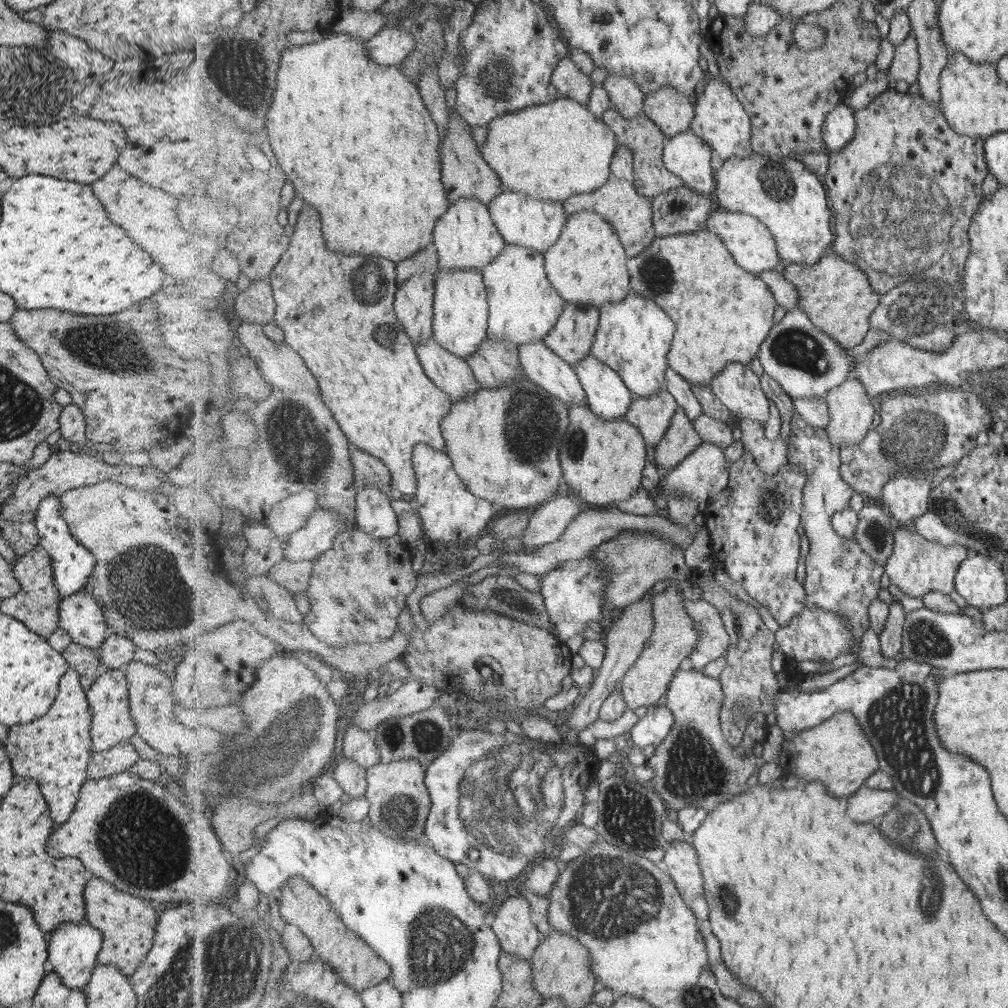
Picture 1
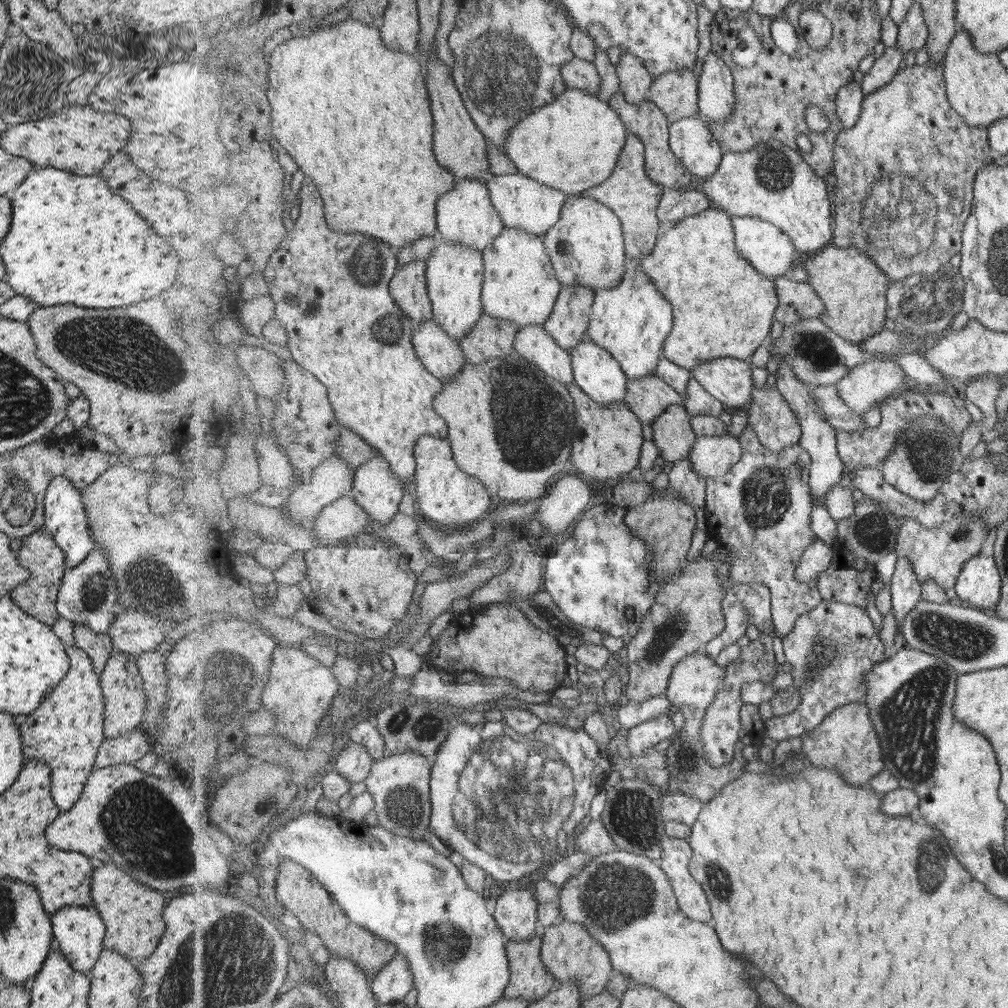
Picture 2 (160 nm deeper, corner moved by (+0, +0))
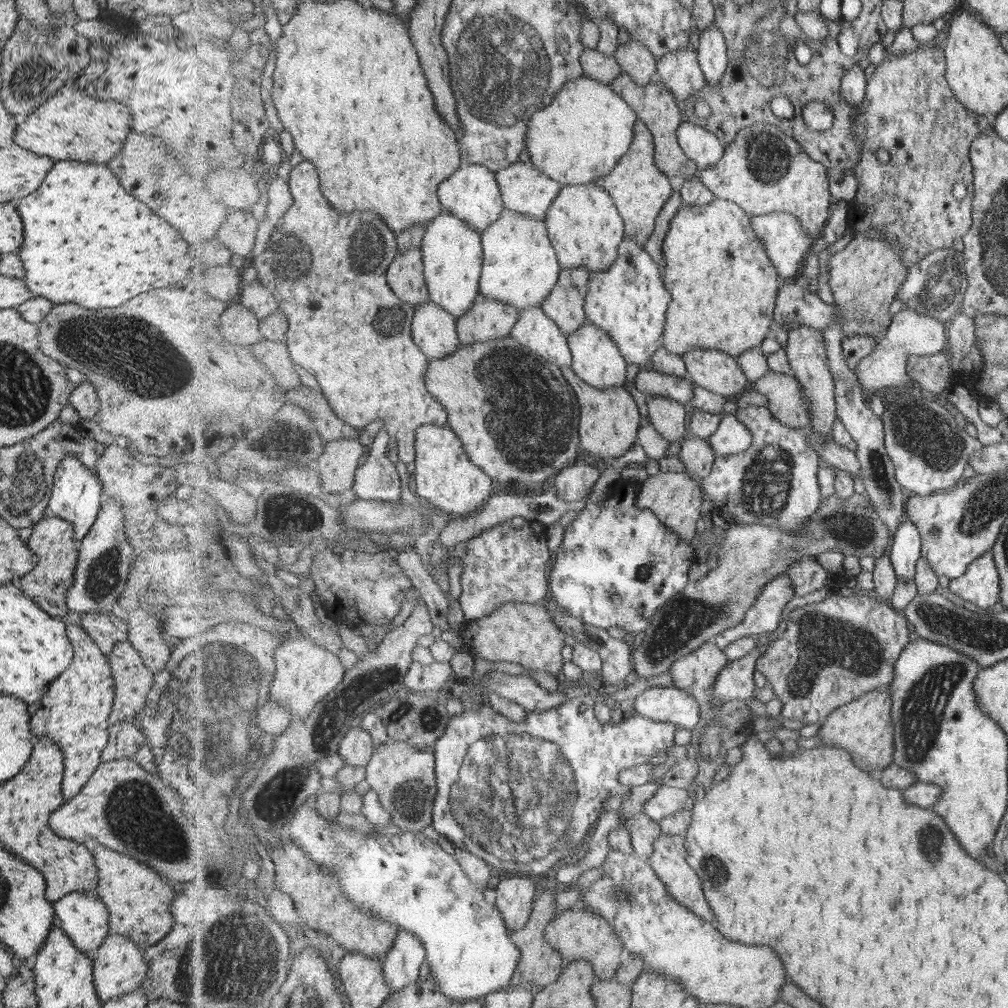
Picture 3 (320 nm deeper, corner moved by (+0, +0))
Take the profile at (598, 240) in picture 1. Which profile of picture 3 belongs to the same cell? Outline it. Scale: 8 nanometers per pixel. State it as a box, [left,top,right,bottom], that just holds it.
[545,182,626,273]

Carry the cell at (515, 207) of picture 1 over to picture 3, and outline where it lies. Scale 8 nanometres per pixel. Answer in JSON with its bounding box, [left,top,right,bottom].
[496,162,564,221]

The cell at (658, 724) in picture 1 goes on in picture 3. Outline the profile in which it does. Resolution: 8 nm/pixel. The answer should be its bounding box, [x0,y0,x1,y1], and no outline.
[430,696,679,876]

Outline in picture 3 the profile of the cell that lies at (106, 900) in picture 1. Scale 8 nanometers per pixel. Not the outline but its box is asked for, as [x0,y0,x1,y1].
[91,845,174,951]

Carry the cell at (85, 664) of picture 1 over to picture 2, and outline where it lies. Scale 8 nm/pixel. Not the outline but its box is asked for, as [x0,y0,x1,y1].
[73,623,111,675]

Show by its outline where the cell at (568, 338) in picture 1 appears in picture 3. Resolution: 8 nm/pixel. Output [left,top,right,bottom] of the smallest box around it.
[542,267,592,336]

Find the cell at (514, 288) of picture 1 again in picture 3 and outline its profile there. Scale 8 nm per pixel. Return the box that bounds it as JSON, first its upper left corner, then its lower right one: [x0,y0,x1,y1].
[480,208,563,312]

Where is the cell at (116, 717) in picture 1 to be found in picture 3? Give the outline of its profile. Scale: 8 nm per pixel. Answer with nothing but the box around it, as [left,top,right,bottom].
[106,641,152,724]

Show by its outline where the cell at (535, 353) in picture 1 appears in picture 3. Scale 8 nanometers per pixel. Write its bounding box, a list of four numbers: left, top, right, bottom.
[511,306,572,368]

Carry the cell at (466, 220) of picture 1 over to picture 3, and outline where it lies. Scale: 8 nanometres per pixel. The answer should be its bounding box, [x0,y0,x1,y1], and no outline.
[438,163,505,234]

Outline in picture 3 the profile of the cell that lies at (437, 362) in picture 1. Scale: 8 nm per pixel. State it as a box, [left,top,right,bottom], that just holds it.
[412,301,461,362]

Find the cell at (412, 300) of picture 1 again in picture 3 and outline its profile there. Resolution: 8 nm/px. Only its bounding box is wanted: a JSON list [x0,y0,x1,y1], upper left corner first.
[387,245,431,308]

